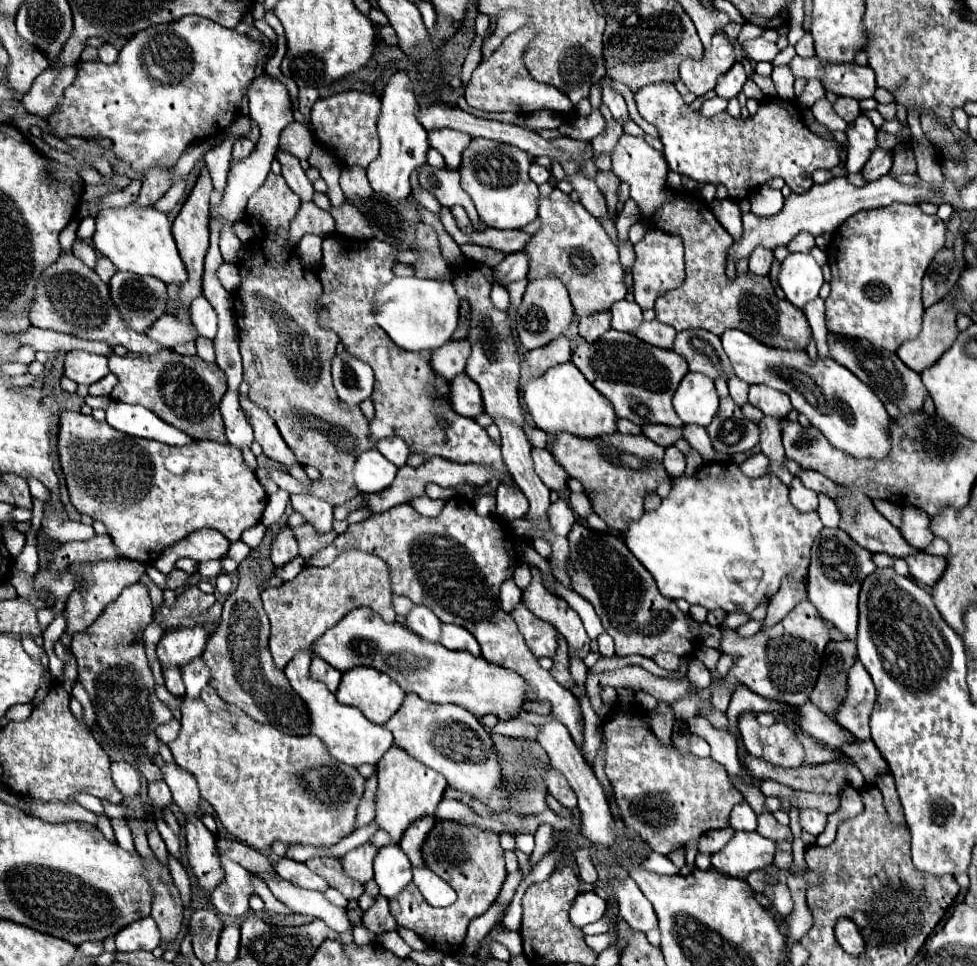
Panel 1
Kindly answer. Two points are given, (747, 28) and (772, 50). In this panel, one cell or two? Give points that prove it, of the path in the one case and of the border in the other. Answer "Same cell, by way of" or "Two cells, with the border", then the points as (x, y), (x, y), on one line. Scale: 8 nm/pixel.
Two cells, with the border (739, 46), (741, 46), (747, 40), (757, 39), (758, 37), (762, 36)

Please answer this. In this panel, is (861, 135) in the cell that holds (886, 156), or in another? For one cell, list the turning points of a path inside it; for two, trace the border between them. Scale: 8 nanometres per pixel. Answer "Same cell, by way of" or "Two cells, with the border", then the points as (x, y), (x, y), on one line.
Two cells, with the border (861, 174), (873, 150), (877, 148)

